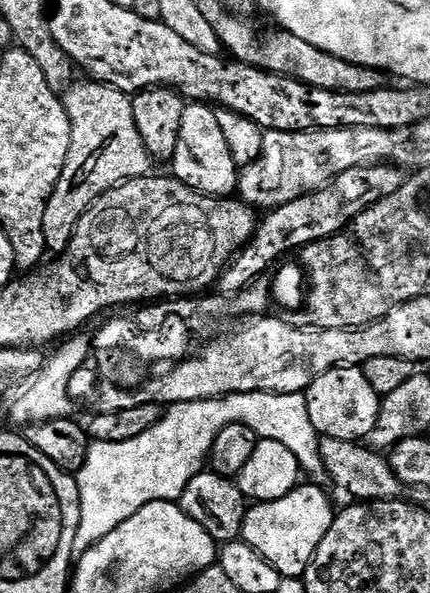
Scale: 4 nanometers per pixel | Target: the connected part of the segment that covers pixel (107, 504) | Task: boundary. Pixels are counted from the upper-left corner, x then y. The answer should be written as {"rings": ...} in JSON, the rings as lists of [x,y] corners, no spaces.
{"rings":[[[237,393],[227,397],[213,397],[207,401],[181,401],[169,406],[162,417],[144,435],[136,439],[124,439],[124,443],[91,444],[88,459],[84,459],[84,467],[76,474],[80,491],[80,527],[76,527],[75,554],[87,553],[104,535],[116,531],[120,523],[132,519],[136,511],[148,507],[148,503],[157,501],[181,502],[184,487],[197,473],[207,468],[208,458],[212,451],[212,443],[216,443],[216,435],[229,425],[252,427],[259,439],[275,440],[284,443],[299,461],[303,474],[311,473],[318,483],[327,480],[326,468],[320,459],[318,450],[319,435],[316,427],[312,427],[312,419],[308,419],[308,403],[305,393]]]}

